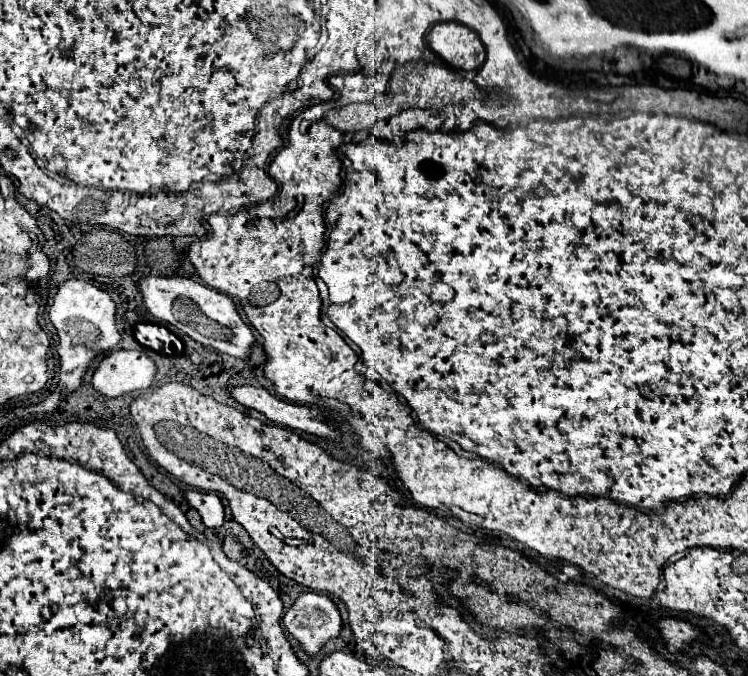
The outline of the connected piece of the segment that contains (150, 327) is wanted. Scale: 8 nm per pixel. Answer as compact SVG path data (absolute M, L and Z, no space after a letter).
M139 323L135 327L134 336L145 348L167 356L182 356L182 341L166 327L153 323Z

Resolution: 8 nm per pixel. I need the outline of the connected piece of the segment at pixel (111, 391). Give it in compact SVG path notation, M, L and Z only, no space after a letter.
M117 349L109 353L93 373L93 387L107 397L121 397L149 389L155 371L155 363L143 351Z

